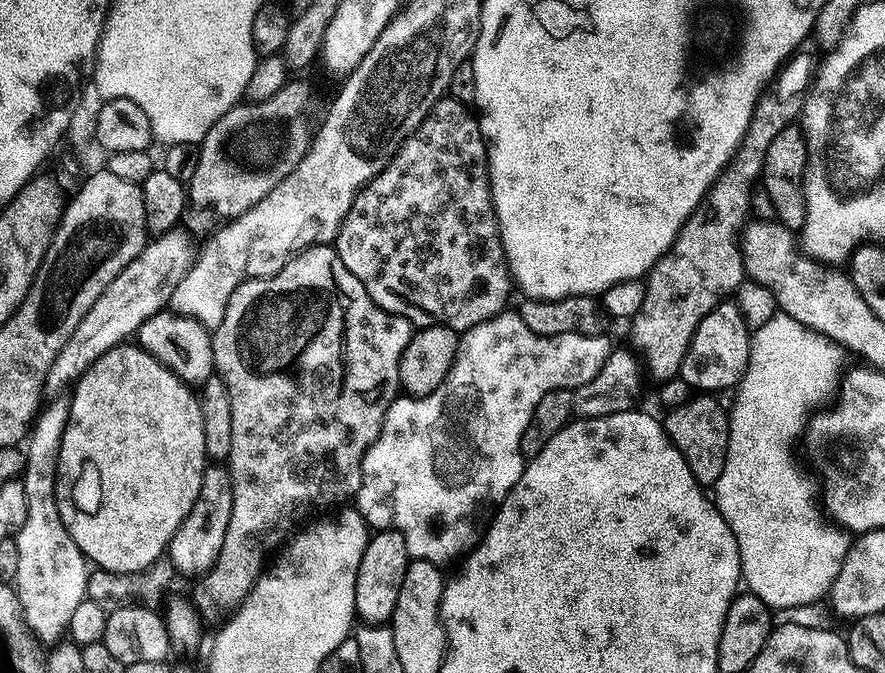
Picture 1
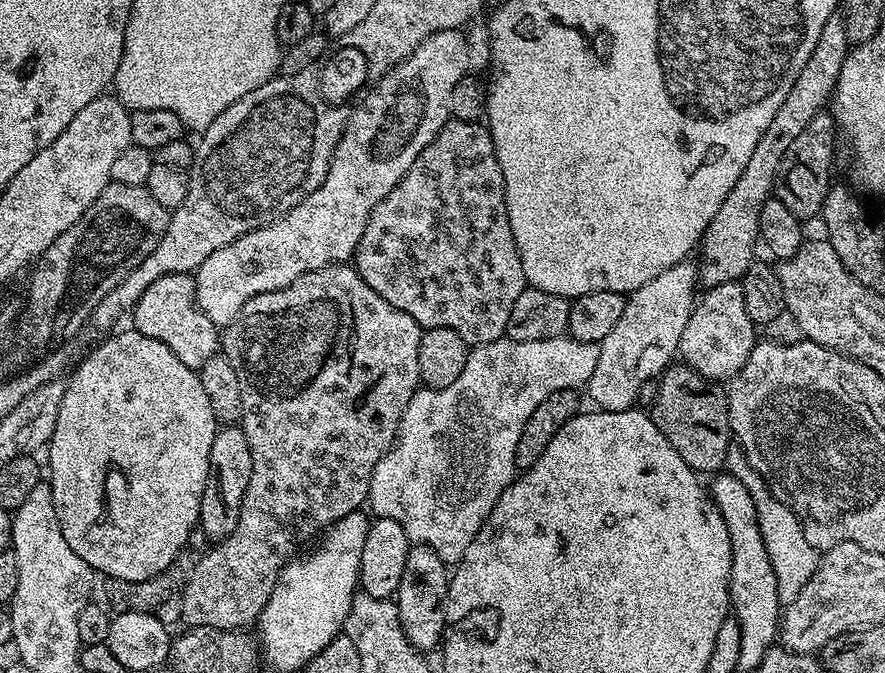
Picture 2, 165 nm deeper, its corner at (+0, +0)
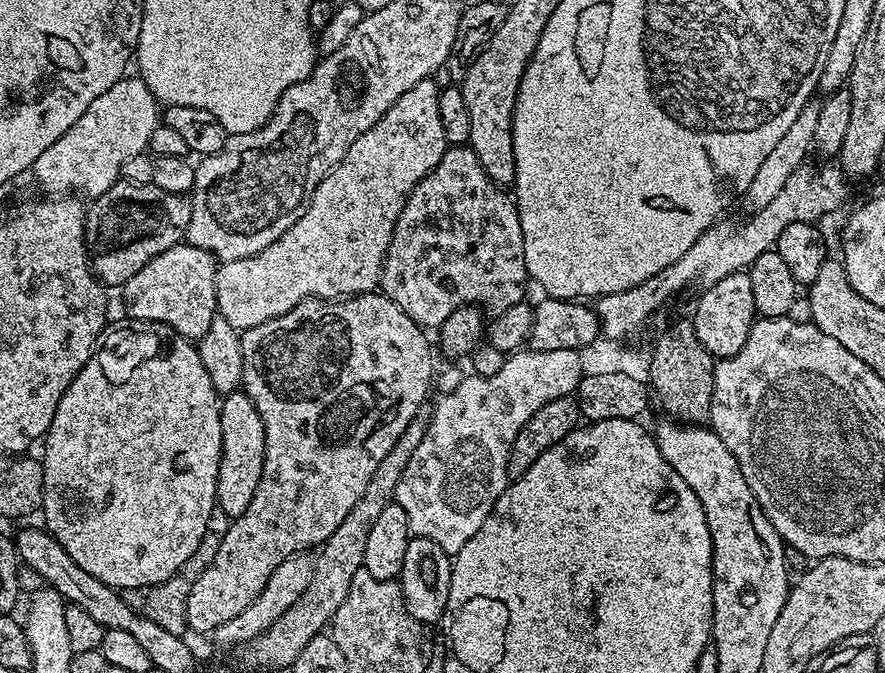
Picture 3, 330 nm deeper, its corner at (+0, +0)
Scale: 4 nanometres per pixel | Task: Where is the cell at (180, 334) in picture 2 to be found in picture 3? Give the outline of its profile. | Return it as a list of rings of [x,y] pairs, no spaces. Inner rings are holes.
[[[181,242],[170,246],[170,250],[162,250],[158,258],[146,262],[134,278],[122,285],[124,292],[124,308],[128,311],[129,321],[142,320],[170,326],[187,340],[198,342],[206,330],[210,330],[210,322],[218,314],[216,311],[216,270],[218,261],[206,250],[198,250],[198,246]]]

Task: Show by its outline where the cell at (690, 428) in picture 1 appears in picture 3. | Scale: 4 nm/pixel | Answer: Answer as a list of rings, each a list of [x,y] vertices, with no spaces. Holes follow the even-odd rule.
[[[691,319],[676,320],[651,345],[652,365],[649,381],[655,399],[665,408],[671,419],[681,424],[703,425],[712,414],[714,394],[714,358],[698,342]]]

